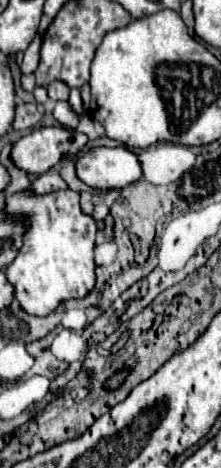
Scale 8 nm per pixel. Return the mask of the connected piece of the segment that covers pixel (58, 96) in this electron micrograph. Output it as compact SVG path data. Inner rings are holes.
M54 81L47 87L49 99L53 101L67 101L70 93L70 87L62 81Z

